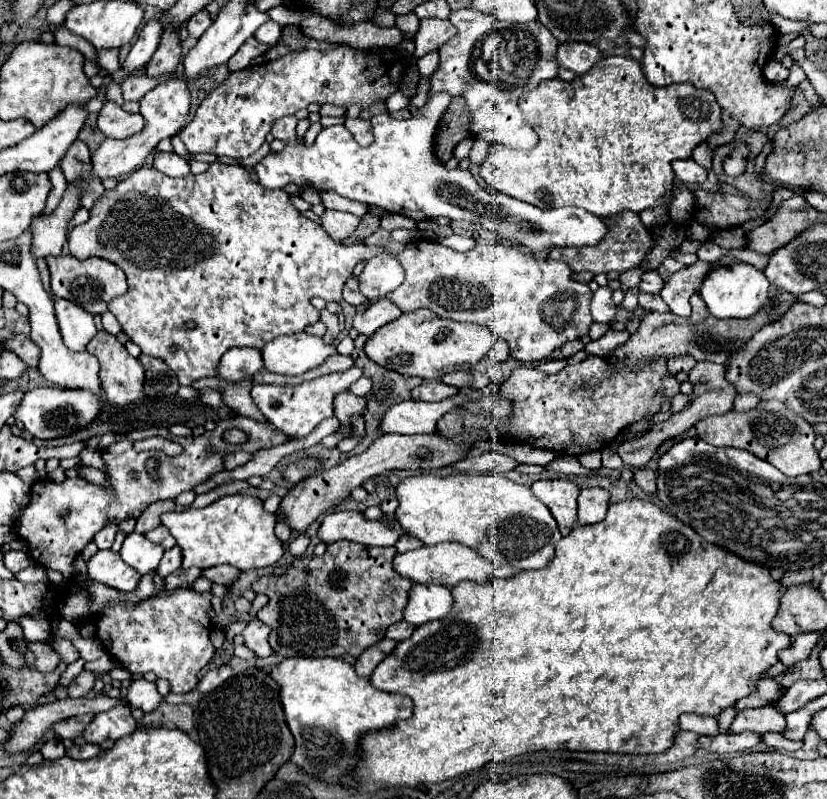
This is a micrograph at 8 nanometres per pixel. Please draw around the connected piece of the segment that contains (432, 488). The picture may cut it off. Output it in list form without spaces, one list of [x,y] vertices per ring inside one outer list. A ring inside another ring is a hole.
[[[419,474],[407,476],[395,490],[399,506],[395,510],[397,522],[403,530],[423,544],[433,546],[439,542],[459,542],[463,546],[473,548],[493,566],[509,564],[519,570],[539,570],[545,568],[547,562],[555,554],[555,546],[561,540],[561,532],[557,522],[553,520],[549,508],[539,502],[531,488],[515,484],[501,474],[451,474],[451,476],[435,476],[435,474]]]

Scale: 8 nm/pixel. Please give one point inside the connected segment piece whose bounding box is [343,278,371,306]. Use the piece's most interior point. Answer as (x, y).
(351, 294)

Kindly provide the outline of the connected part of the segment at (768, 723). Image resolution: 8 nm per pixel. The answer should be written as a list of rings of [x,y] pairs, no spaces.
[[[765,706],[765,708],[753,708],[753,710],[741,710],[737,712],[731,732],[783,732],[785,730],[785,714],[775,706]]]

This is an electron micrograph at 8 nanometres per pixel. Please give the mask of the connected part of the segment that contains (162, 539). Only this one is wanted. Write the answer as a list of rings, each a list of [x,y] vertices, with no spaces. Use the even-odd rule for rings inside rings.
[[[157,526],[155,530],[151,530],[151,532],[147,532],[145,534],[151,542],[157,542],[157,544],[161,544],[165,550],[167,548],[173,548],[177,542],[173,540],[173,536],[171,536],[171,532],[165,528],[165,526]]]

